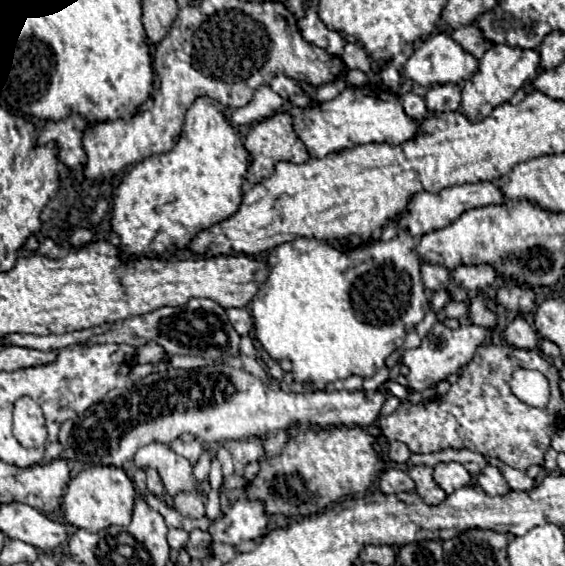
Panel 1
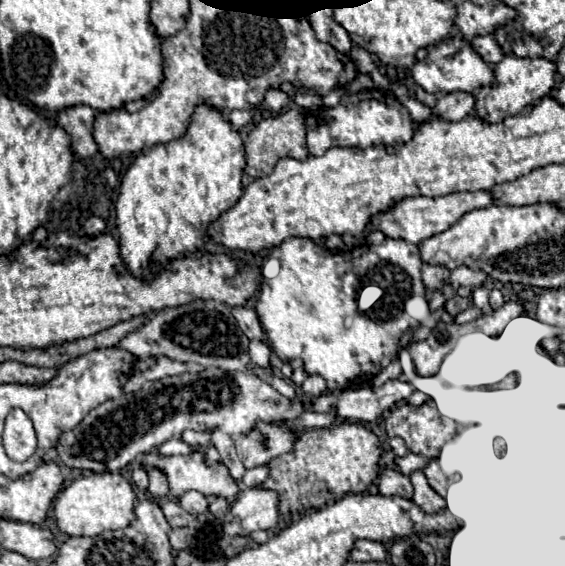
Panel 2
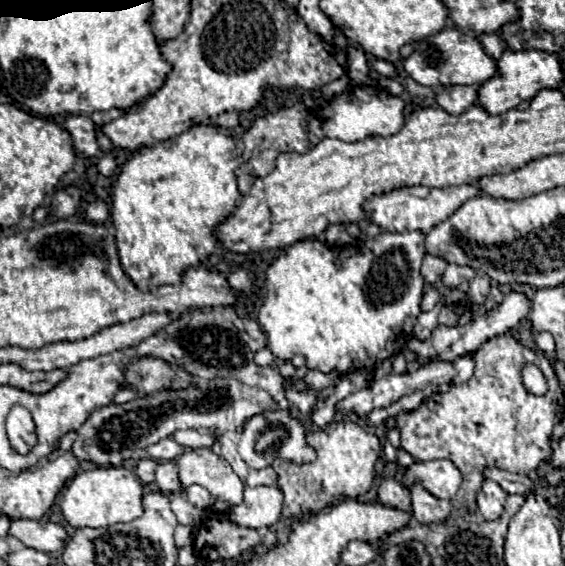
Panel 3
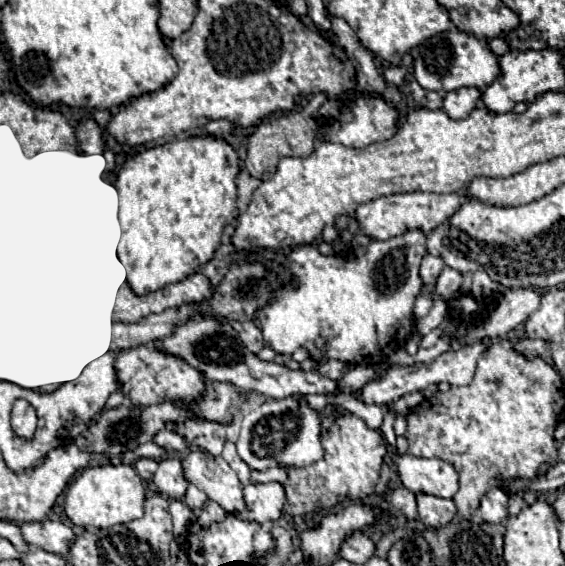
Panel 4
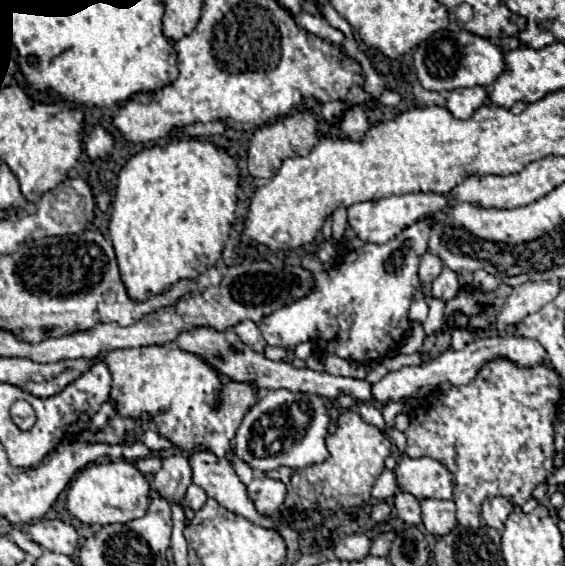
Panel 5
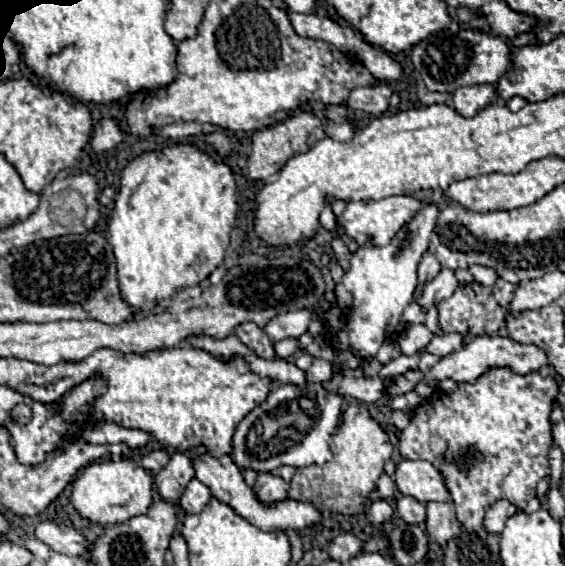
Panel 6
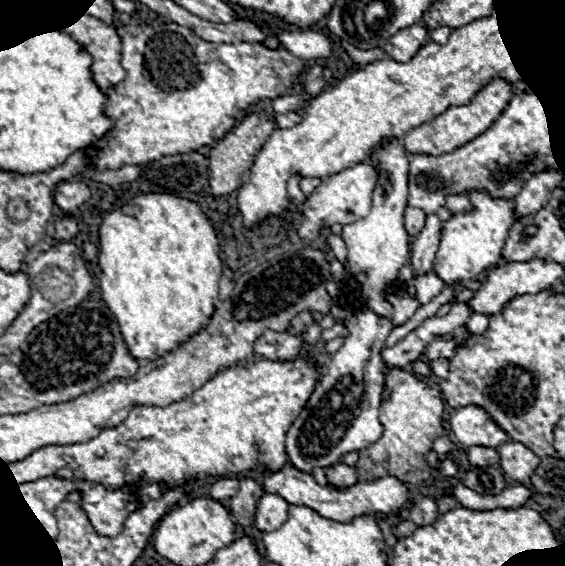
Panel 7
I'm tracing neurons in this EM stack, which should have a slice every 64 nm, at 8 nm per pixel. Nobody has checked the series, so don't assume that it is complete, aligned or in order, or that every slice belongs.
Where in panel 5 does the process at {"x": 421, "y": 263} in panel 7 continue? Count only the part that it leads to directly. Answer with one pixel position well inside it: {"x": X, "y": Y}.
{"x": 446, "y": 287}

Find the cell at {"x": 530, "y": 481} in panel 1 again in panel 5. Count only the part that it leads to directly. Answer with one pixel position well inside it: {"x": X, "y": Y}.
{"x": 532, "y": 550}

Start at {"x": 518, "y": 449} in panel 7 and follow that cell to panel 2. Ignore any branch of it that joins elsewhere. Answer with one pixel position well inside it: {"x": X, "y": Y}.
{"x": 429, "y": 501}

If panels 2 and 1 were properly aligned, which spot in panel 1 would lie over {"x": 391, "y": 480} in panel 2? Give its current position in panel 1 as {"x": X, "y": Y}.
{"x": 394, "y": 480}

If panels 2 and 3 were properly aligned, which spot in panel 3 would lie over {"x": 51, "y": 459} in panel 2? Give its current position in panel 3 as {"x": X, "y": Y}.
{"x": 54, "y": 456}

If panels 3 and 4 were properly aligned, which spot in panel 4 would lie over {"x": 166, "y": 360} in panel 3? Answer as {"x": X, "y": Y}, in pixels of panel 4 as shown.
{"x": 164, "y": 359}

